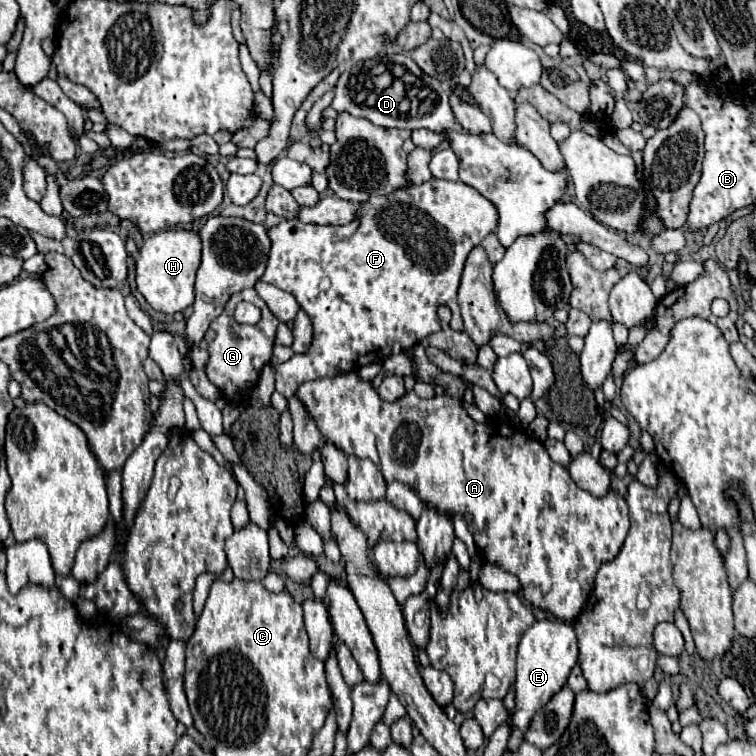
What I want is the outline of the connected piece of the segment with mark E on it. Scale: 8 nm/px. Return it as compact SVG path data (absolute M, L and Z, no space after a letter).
M539 620L523 634L517 652L515 710L511 714L511 734L507 742L509 750L513 752L519 750L531 718L551 700L553 694L557 694L565 686L567 676L575 664L577 664L577 636L569 622Z

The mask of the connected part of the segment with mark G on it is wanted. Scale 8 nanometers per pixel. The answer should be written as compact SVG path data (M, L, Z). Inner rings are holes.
M255 288L237 292L235 296L231 296L223 314L211 322L209 330L205 332L205 340L209 344L209 348L207 348L209 350L209 362L205 366L205 372L207 372L207 378L221 390L221 394L227 402L239 404L241 400L245 400L249 396L249 390L253 390L257 386L261 372L263 372L263 366L269 364L269 360L273 356L273 342L275 342L277 324L279 324L279 320L271 314L271 310L265 306L265 302L255 292ZM241 300L251 302L257 308L261 308L261 320L257 324L239 324L233 318L235 306Z

